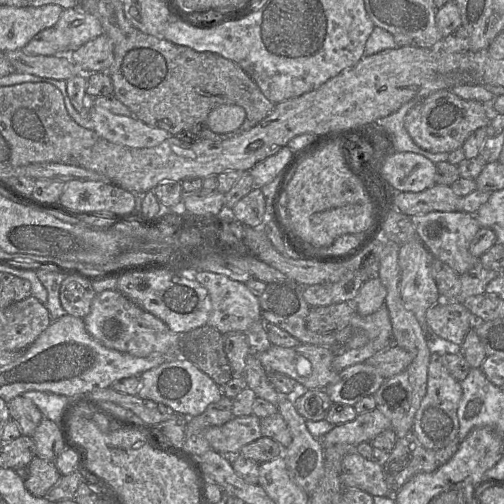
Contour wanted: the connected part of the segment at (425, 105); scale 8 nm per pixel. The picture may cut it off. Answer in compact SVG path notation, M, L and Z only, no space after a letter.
M451 89L431 93L410 109L404 119L404 127L415 144L431 153L450 153L461 148L474 131L487 125L488 116L483 102L460 98Z

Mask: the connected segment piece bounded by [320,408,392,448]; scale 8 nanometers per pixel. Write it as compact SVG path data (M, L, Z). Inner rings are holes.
M375 408L370 412L358 414L350 422L335 425L320 441L323 448L336 444L356 446L362 442L370 442L377 435L391 427L390 420Z

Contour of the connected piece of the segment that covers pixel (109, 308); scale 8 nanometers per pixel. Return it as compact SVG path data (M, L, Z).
M116 290L96 293L90 312L83 318L88 333L103 346L135 357L148 357L153 353L181 357L181 335L172 332L159 318Z

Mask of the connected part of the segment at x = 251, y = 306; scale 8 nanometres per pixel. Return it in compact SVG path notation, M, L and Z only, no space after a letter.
M196 271L195 279L206 288L209 294L210 316L207 325L215 328L221 334L230 332L246 333L254 322L262 319L259 297L244 283L231 280L225 275L208 271Z

